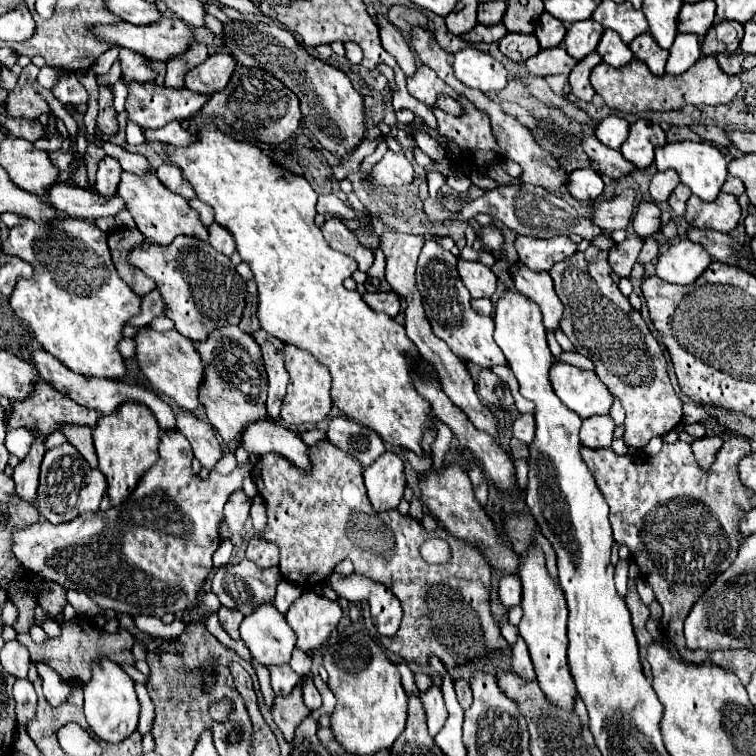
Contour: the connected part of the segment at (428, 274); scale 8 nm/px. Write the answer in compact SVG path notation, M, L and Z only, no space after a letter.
M427 240L421 250L417 264L417 288L421 292L423 308L433 328L433 334L445 340L447 346L453 350L453 354L457 354L459 358L467 358L469 362L475 362L483 368L505 364L505 356L493 340L495 332L493 318L477 314L469 304L471 296L459 278L457 256L451 254L449 250L443 250L433 240Z

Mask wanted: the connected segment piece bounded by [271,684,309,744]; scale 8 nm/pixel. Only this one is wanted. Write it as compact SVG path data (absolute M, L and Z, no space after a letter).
M297 684L297 688L289 696L277 696L271 714L275 724L283 732L285 740L291 744L297 724L301 724L301 720L309 716L309 708L303 704L303 698L301 698L301 684Z

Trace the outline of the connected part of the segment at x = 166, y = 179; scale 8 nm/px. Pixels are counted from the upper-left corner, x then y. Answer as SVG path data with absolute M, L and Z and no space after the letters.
M163 164L157 168L157 178L167 186L171 188L175 194L181 194L185 200L195 200L197 194L193 192L193 186L181 176L181 170L177 166L169 166L169 164Z

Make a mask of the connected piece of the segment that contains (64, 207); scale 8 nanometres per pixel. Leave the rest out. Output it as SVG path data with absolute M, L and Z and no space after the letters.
M55 184L49 188L47 200L53 208L65 212L73 218L99 218L99 216L117 216L127 210L125 202L119 196L103 198L95 190L85 190L69 184Z

